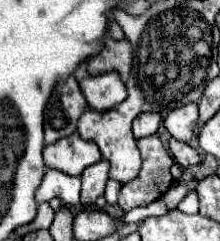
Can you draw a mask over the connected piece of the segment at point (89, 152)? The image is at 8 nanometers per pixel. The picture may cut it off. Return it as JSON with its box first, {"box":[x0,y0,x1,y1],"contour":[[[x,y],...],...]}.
{"box":[44,132,102,176],"contour":[[[76,132],[66,138],[60,138],[58,142],[50,144],[50,146],[44,146],[46,166],[72,174],[72,176],[80,176],[82,170],[96,164],[100,158],[102,158],[102,154],[94,146],[94,142],[80,138],[80,134],[76,134]]]}

